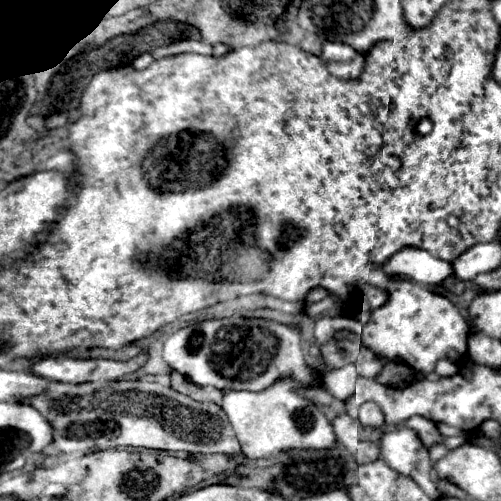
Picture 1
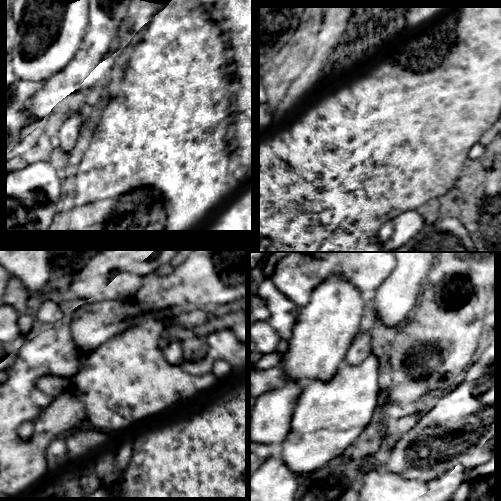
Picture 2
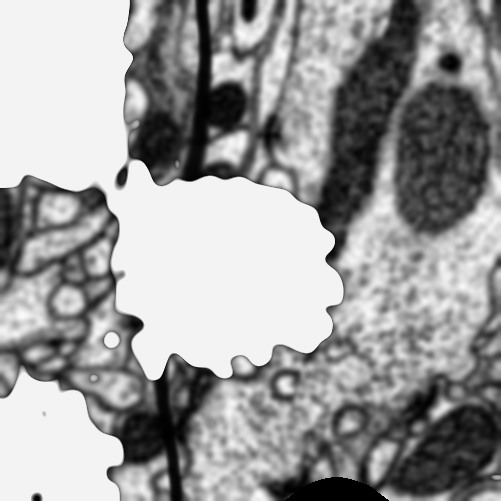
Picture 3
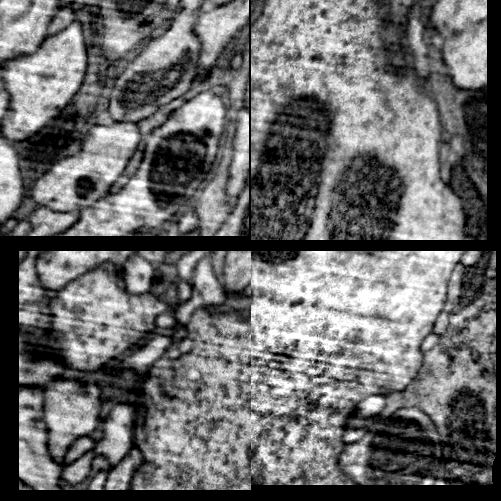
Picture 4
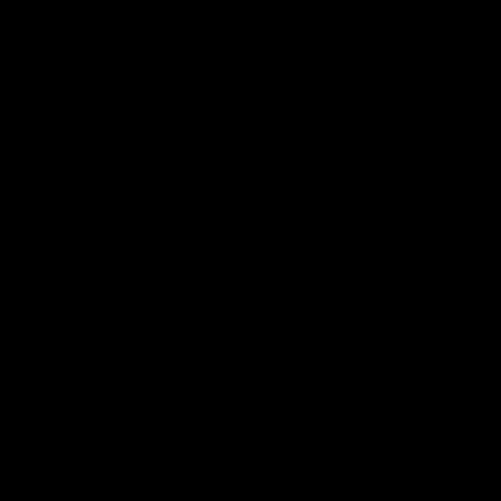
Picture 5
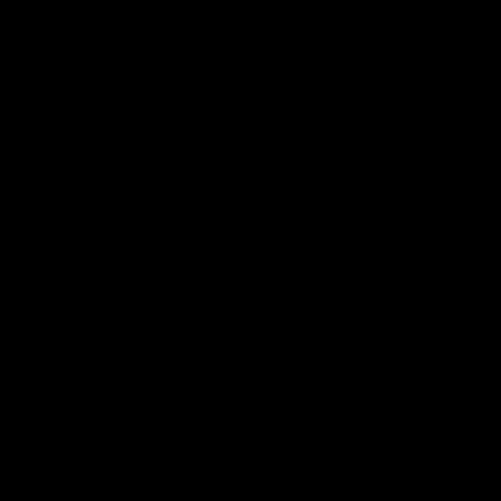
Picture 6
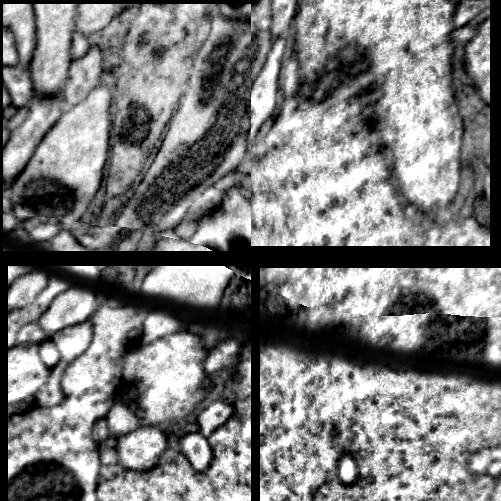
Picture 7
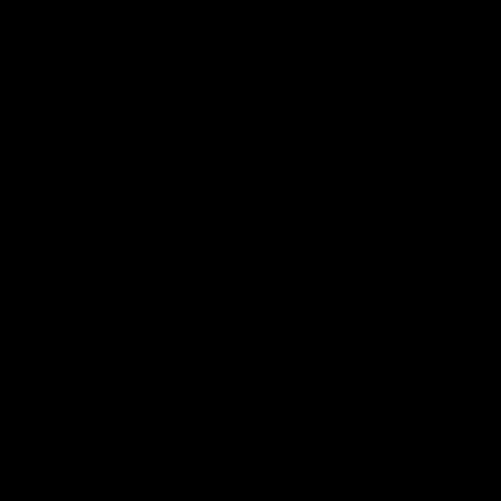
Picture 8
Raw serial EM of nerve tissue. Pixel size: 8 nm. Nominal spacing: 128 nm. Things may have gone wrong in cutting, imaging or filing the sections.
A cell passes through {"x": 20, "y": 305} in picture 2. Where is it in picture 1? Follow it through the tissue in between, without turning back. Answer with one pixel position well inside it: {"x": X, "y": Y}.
{"x": 363, "y": 450}

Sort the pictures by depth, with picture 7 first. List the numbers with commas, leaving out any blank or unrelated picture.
7, 1, 2, 4, 3

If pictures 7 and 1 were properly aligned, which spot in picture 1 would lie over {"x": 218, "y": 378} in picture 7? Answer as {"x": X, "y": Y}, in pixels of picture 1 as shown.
{"x": 399, "y": 285}

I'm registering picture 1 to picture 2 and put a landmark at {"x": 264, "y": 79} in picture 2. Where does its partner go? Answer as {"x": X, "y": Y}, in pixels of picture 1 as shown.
{"x": 286, "y": 321}

